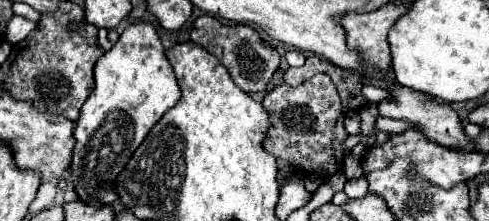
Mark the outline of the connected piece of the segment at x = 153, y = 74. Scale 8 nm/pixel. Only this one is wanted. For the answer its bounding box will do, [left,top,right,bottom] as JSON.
[71,21,181,205]

